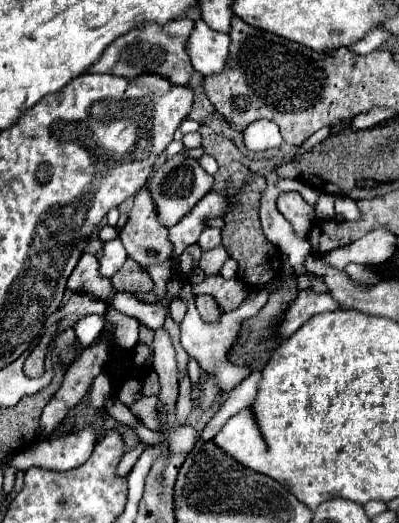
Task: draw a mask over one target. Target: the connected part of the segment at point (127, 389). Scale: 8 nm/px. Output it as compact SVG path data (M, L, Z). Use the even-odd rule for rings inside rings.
M135 378L125 380L123 386L121 386L119 392L117 392L117 398L119 398L123 404L127 404L127 406L131 406L133 402L137 402L141 396L143 396L143 390L141 390L141 386L139 386L139 380L135 380Z

